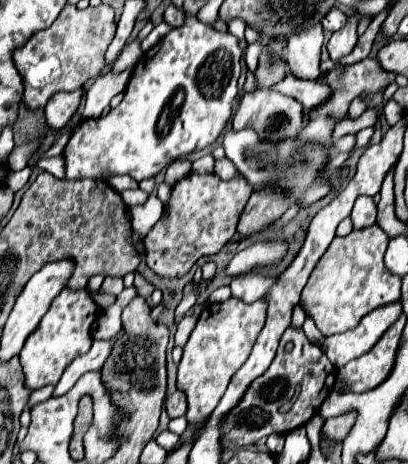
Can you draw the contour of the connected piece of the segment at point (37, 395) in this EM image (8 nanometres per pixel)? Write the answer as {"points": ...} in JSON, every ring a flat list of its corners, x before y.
{"points":[[44,385,44,387,36,389,36,391,30,395,28,409,30,410,34,405,46,401,46,399,50,399,50,397,52,397,52,391,54,391,54,385]]}

